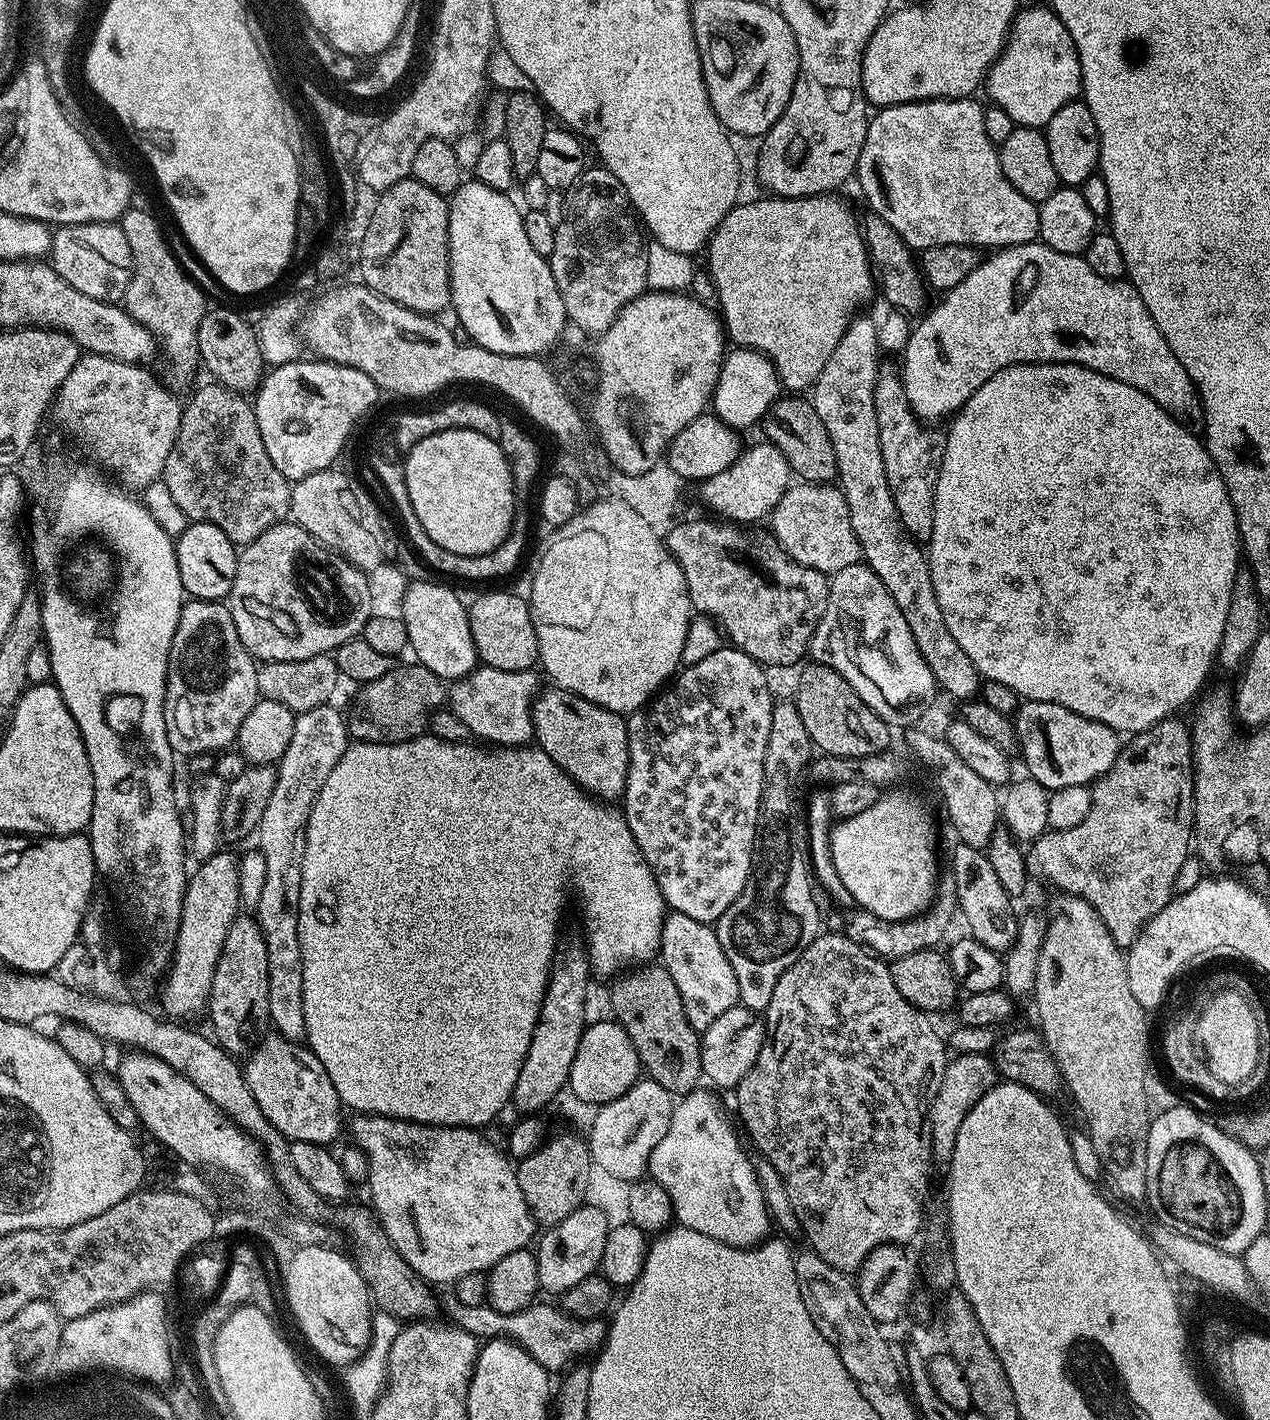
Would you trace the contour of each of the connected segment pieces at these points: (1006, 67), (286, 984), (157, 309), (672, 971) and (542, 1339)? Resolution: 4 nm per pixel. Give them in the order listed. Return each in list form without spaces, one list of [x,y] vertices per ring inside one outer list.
[[[1021,7],[1000,57],[992,63],[986,77],[986,89],[993,105],[1010,114],[1013,125],[1047,129],[1050,118],[1062,106],[1081,95],[1080,59],[1064,23],[1051,7]]]
[[[331,703],[318,706],[314,710],[306,710],[299,713],[294,722],[294,734],[290,734],[290,746],[286,746],[286,754],[282,754],[282,758],[278,761],[276,768],[276,781],[274,782],[274,794],[270,794],[270,803],[267,804],[265,812],[262,814],[262,822],[258,829],[258,837],[260,836],[260,844],[258,850],[266,858],[266,882],[262,889],[262,894],[258,897],[258,902],[254,906],[254,919],[260,923],[262,934],[266,938],[266,966],[268,967],[268,1020],[273,1024],[275,1031],[279,1035],[285,1036],[288,1040],[297,1042],[305,1039],[304,1031],[306,1030],[306,1014],[302,1014],[302,946],[298,942],[298,914],[300,913],[300,891],[302,890],[302,862],[306,854],[306,830],[308,829],[308,819],[310,818],[310,810],[314,806],[314,802],[318,798],[318,794],[322,790],[322,782],[326,782],[326,778],[330,778],[330,770],[334,770],[334,766],[338,766],[338,758],[342,758],[344,751],[348,749],[350,737],[348,735],[348,725],[346,716],[343,711],[340,712],[336,708],[332,708]]]
[[[128,207],[118,221],[122,234],[126,234],[126,242],[130,242],[132,255],[132,281],[122,304],[156,337],[159,351],[162,356],[164,352],[164,360],[168,363],[169,374],[184,384],[195,374],[196,368],[198,372],[201,367],[198,326],[202,326],[206,303],[199,286],[180,269],[159,222],[146,209],[136,207]]]
[[[669,911],[664,917],[658,956],[670,978],[674,978],[686,1018],[696,1032],[702,1034],[710,1022],[715,1022],[721,1014],[726,1014],[726,1010],[740,1004],[734,966],[730,966],[730,958],[726,958],[722,951],[722,942],[718,942],[713,925],[686,918],[686,914],[681,912]]]
[[[543,1302],[534,1303],[526,1310],[518,1311],[513,1315],[502,1315],[500,1311],[494,1310],[485,1303],[466,1308],[452,1308],[448,1320],[455,1327],[466,1330],[478,1340],[509,1336],[552,1374],[556,1374],[558,1370],[565,1371],[584,1354],[593,1355],[599,1351],[607,1336],[607,1323],[603,1319],[579,1320],[568,1315],[563,1309],[555,1310],[554,1307]]]

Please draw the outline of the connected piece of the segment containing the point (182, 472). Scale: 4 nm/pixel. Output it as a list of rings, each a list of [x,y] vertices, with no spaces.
[[[215,382],[207,383],[183,405],[178,438],[174,442],[174,450],[170,450],[170,458],[166,458],[162,479],[174,502],[178,502],[178,510],[182,510],[189,521],[218,526],[218,530],[222,530],[233,544],[243,546],[254,542],[275,524],[283,524],[289,519],[292,484],[281,474],[278,466],[274,466],[274,462],[266,460],[270,454],[266,454],[260,444],[244,452],[244,414],[256,414],[253,401],[247,395],[223,388]]]

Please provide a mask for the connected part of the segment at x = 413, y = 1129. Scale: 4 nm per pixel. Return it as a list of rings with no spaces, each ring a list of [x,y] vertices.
[[[360,1114],[355,1117],[356,1125],[352,1128],[352,1136],[355,1147],[361,1148],[368,1159],[368,1178],[366,1181],[366,1189],[372,1195],[370,1207],[376,1213],[376,1219],[380,1221],[380,1226],[390,1238],[392,1247],[398,1250],[398,1254],[402,1254],[402,1258],[410,1265],[413,1272],[434,1285],[438,1282],[446,1282],[455,1284],[457,1280],[461,1280],[466,1274],[474,1274],[475,1272],[487,1273],[498,1262],[502,1262],[502,1258],[506,1258],[506,1254],[514,1254],[514,1250],[519,1248],[528,1248],[538,1232],[538,1225],[530,1206],[526,1206],[526,1198],[522,1198],[522,1186],[518,1186],[518,1178],[513,1161],[509,1159],[503,1151],[500,1152],[475,1128],[435,1128],[433,1124],[415,1124],[409,1120],[395,1120],[389,1116],[374,1116],[371,1114]]]

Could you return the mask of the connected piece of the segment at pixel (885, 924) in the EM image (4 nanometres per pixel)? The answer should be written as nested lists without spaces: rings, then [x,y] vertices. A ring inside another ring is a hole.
[[[951,878],[939,881],[936,895],[932,898],[932,903],[920,915],[902,921],[879,920],[870,910],[865,910],[859,906],[853,907],[847,914],[848,928],[846,934],[855,944],[863,944],[869,952],[891,962],[898,958],[906,958],[906,954],[918,954],[918,950],[936,948],[943,945],[946,934],[945,925],[947,916],[957,907],[955,882]]]

